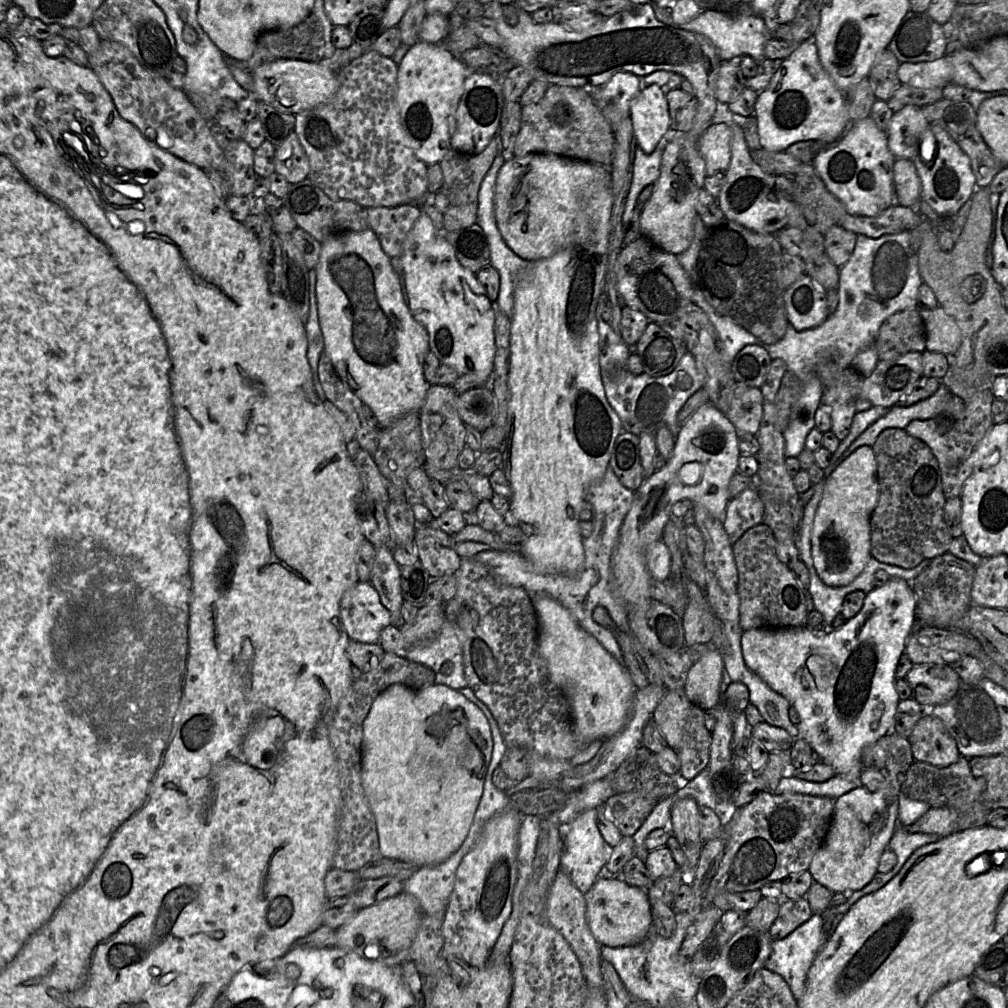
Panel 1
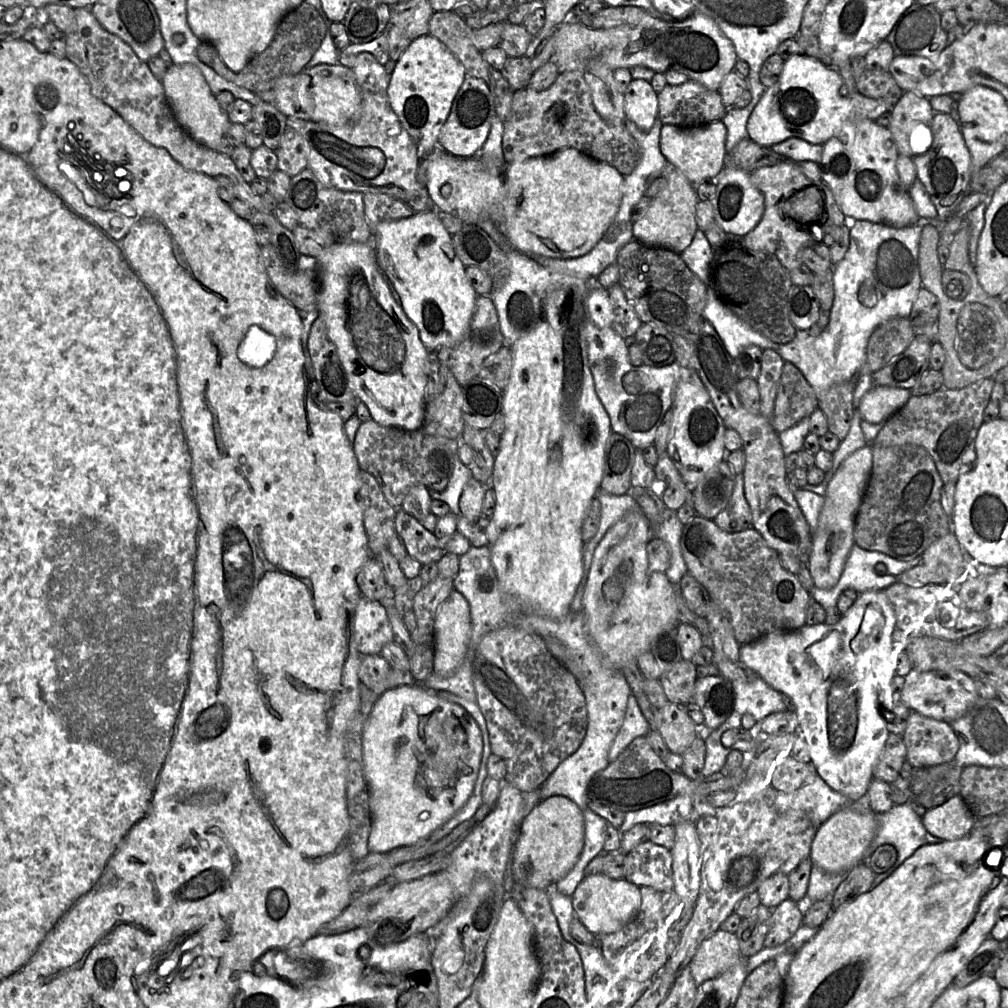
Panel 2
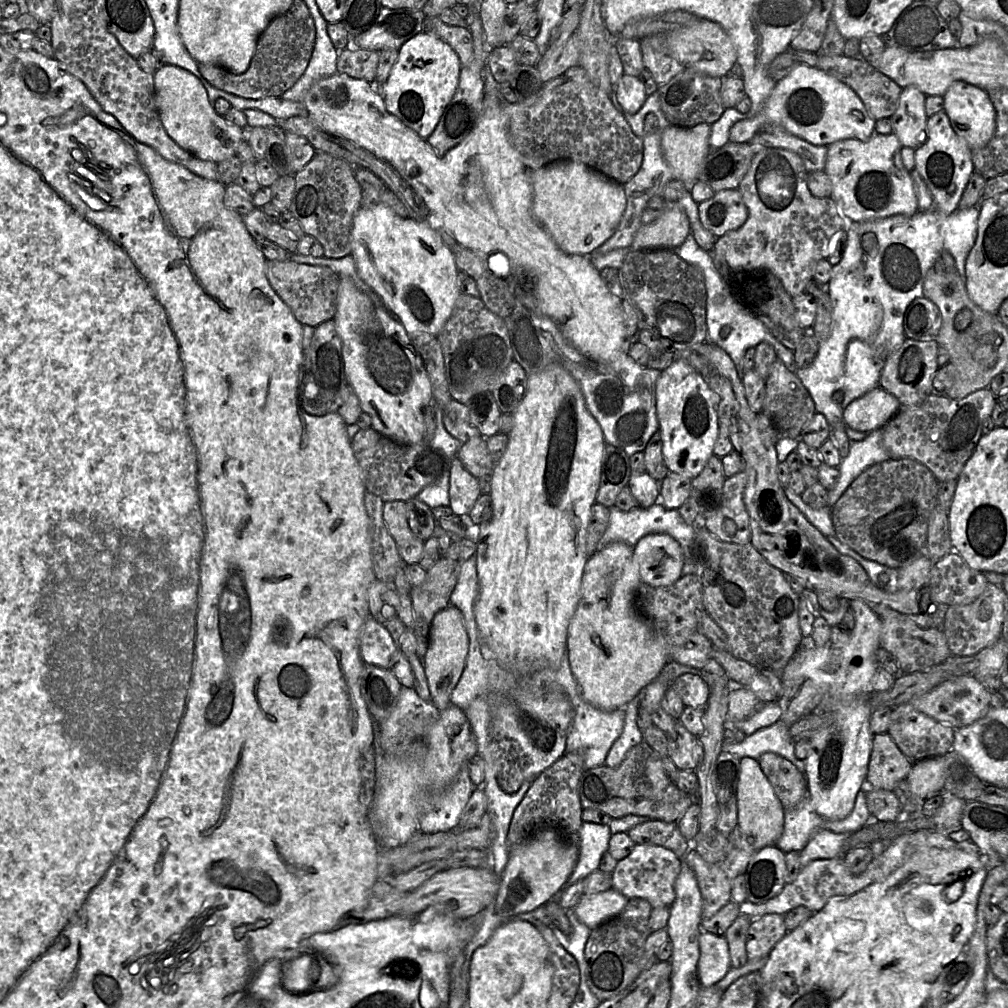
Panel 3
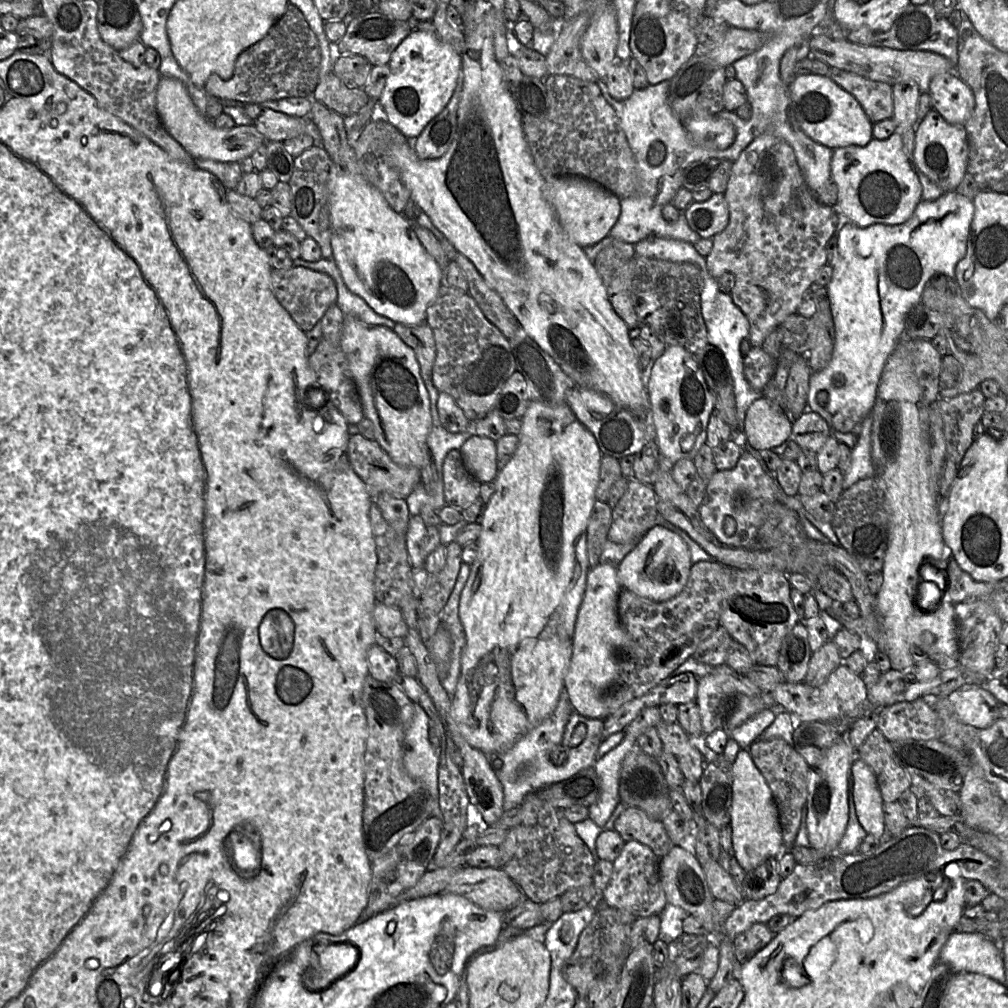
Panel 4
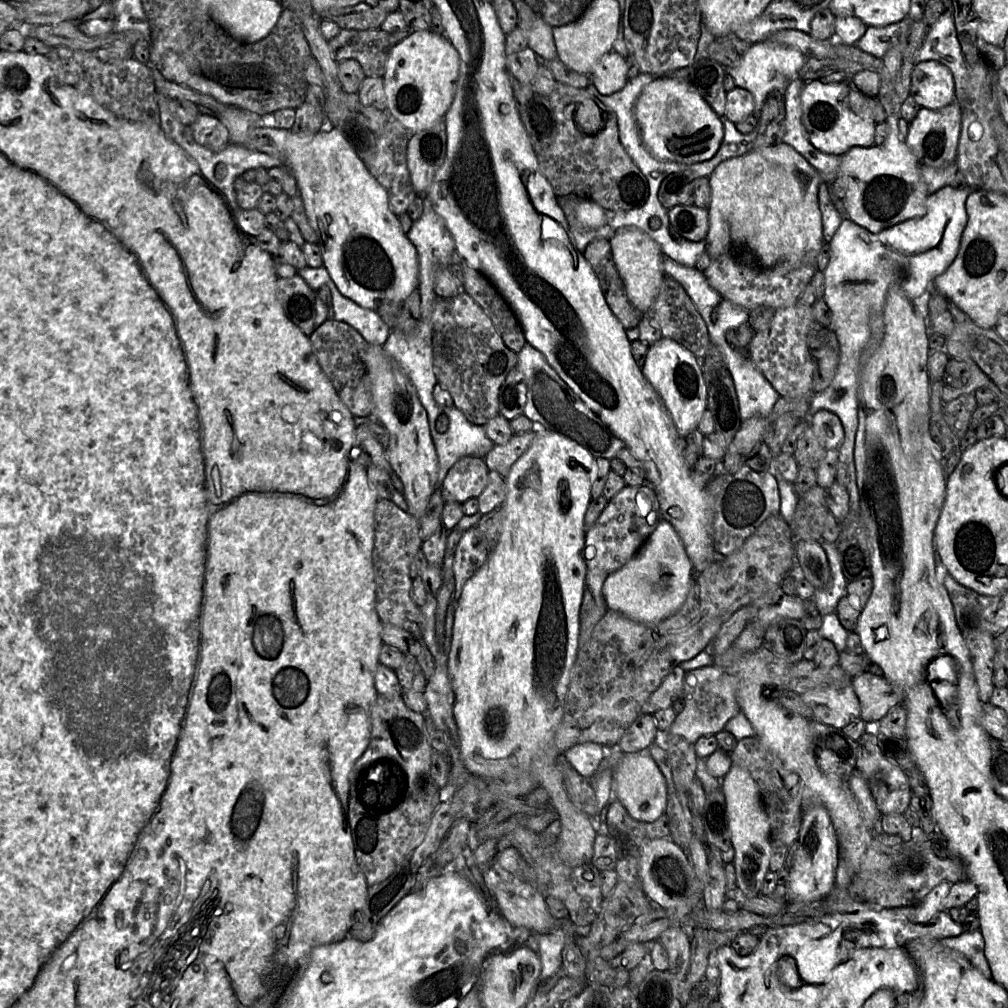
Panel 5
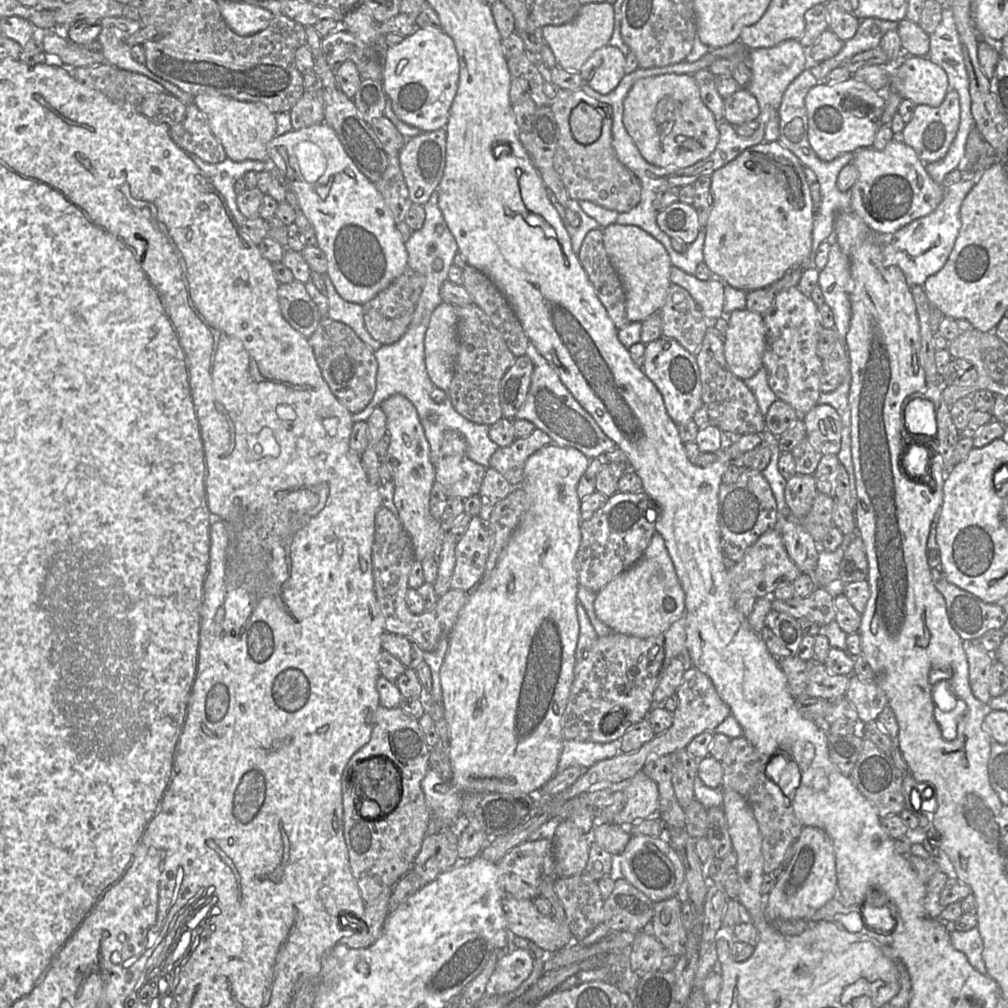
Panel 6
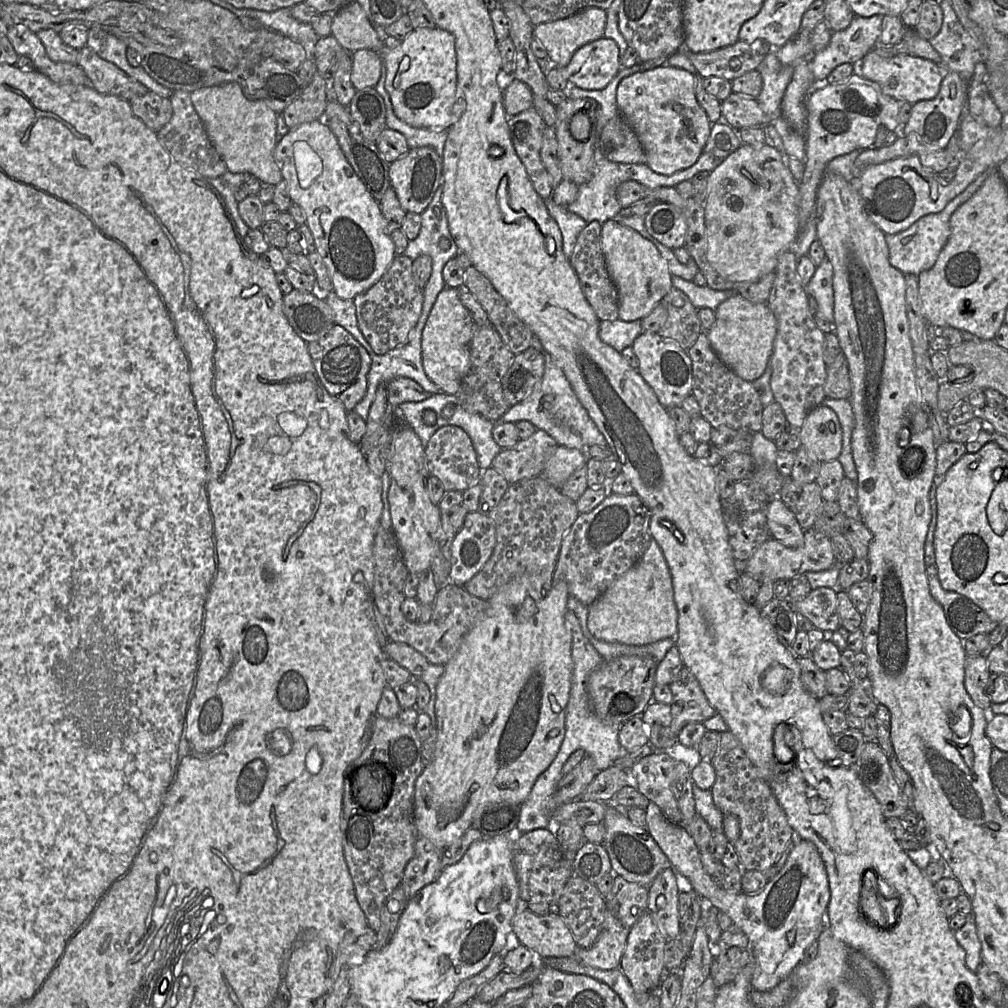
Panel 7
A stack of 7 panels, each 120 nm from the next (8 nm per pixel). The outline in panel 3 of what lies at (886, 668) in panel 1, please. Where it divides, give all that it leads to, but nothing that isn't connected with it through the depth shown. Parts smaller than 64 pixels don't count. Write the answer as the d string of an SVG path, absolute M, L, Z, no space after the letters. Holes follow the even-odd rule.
M860 599L850 600L849 607L855 614L855 626L844 647L831 647L831 641L823 647L815 647L806 640L783 670L777 672L781 675L802 676L806 680L814 682L822 690L822 702L818 706L818 711L833 711L835 713L832 723L810 738L811 749L808 757L804 760L808 797L814 810L828 820L841 820L848 816L853 809L856 797L866 783L874 736L869 725L873 711L869 697L873 693L871 680L879 667L877 651L880 648L882 622L879 616Z

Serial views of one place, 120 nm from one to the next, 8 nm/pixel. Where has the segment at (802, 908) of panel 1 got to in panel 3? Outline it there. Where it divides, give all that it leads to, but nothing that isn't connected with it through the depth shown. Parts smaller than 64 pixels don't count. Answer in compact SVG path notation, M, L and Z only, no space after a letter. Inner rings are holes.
M770 913L753 919L746 936L748 961L768 956L786 933L787 929L782 914Z

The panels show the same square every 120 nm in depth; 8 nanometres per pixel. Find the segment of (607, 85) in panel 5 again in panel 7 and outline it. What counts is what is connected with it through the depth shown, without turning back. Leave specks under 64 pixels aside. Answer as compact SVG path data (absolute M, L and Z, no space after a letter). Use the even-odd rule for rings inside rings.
M602 37L580 47L565 67L569 85L585 90L601 90L621 69L619 48L612 39Z

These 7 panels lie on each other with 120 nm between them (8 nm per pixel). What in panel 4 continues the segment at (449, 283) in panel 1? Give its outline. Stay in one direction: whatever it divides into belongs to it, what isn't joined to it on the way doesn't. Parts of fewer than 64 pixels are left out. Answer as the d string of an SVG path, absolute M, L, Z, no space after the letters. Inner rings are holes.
M333 162L328 179L328 189L330 193L330 218L332 227L331 246L332 259L337 264L343 281L347 288L354 294L360 296L365 302L379 315L391 319L396 323L405 325L416 325L426 321L427 309L437 297L438 291L443 283L443 273L435 260L427 253L420 243L415 229L414 222L407 220L401 213L395 212L386 201L382 193L369 182L367 182L361 173L351 173L345 168Z

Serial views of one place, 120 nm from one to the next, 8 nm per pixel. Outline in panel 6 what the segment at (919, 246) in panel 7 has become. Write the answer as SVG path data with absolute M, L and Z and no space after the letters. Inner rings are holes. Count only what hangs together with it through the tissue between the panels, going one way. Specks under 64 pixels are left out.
M963 179L945 187L944 196L930 214L918 218L894 233L871 233L869 237L879 247L884 266L898 266L909 286L923 286L926 279L940 271L947 262L961 228L960 208L963 200L976 185L972 179Z

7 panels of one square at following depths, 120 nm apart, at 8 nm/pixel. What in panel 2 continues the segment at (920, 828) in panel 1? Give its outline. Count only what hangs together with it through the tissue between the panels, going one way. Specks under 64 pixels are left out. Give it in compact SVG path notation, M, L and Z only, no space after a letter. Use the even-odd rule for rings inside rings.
M960 794L951 797L939 806L926 809L920 818L925 829L941 840L955 840L968 835L976 820Z

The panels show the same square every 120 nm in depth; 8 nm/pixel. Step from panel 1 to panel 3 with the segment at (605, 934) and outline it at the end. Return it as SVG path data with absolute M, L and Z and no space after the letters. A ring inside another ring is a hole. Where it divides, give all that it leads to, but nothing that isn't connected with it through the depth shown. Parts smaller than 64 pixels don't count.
M611 888L603 892L583 895L574 911L578 919L590 930L618 915L629 899Z

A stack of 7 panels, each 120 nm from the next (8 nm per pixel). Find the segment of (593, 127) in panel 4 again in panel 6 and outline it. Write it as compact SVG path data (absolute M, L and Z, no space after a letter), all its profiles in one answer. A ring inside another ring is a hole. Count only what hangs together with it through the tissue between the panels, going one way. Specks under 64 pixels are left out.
M580 88L560 89L557 97L551 101L551 110L559 128L559 139L554 156L554 167L563 181L571 198L588 200L606 209L627 212L641 199L642 187L639 179L618 159L612 145L612 108L587 95ZM579 103L593 106L603 119L599 138L591 144L581 144L573 136L569 119L572 110Z

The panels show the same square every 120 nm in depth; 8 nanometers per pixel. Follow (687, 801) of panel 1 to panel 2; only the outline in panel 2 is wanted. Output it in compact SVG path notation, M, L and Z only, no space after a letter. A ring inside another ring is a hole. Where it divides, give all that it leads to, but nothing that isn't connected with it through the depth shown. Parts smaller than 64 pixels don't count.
M680 822L674 827L674 888L682 903L695 906L700 889L701 845L696 823Z

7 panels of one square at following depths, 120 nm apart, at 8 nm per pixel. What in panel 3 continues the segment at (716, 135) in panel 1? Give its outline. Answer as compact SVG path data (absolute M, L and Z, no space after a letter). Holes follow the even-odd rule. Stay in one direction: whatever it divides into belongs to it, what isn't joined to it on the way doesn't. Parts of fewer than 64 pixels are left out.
M711 124L694 127L669 125L661 136L661 149L674 179L688 186L697 181L700 167L711 151Z

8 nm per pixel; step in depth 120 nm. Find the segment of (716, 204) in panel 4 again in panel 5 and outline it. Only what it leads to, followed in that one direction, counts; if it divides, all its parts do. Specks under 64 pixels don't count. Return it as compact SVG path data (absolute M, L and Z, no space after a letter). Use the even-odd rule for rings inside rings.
M676 205L669 209L668 220L685 240L697 242L707 237L709 230L707 209L694 205Z

